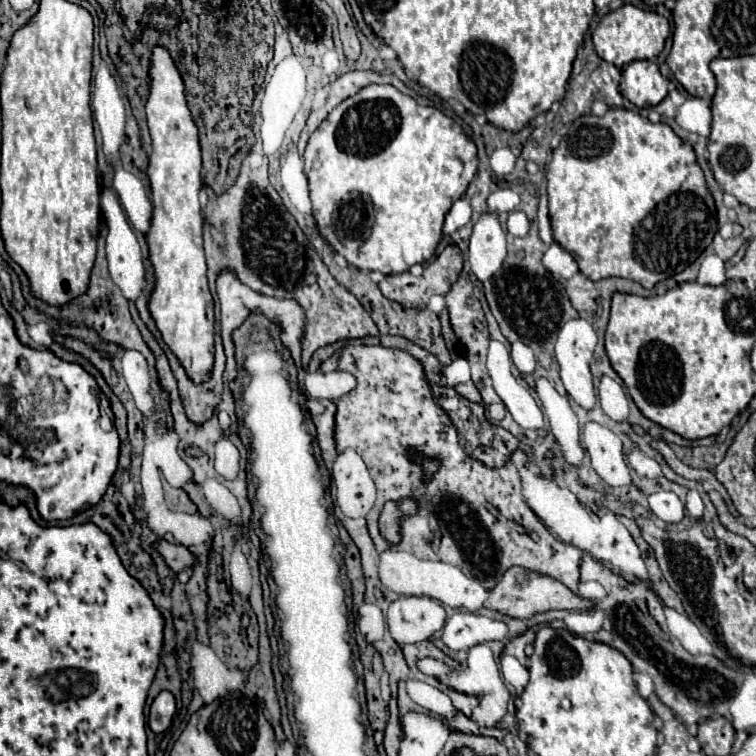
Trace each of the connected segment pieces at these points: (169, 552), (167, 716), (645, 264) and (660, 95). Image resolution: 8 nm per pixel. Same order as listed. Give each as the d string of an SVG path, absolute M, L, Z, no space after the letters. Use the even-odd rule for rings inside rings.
M158 540L158 542L154 542L154 550L164 558L168 568L172 568L174 572L180 572L194 564L194 556L186 546L168 544L166 540Z
M162 690L154 698L154 702L150 706L150 714L148 714L148 726L150 726L150 730L156 732L156 734L164 732L170 726L174 712L176 712L176 702L174 702L172 692Z
M614 108L608 110L606 116L598 118L592 114L580 116L570 124L568 134L560 140L558 148L552 154L552 160L546 168L546 190L548 190L548 206L550 206L550 222L552 222L552 234L554 240L568 250L570 254L574 254L574 260L580 266L580 272L590 278L590 280L602 280L602 278L610 278L610 276L618 276L618 278L630 278L646 288L654 288L658 282L682 272L684 268L688 268L702 252L704 248L712 242L714 234L716 234L716 206L714 200L706 188L706 180L702 174L702 168L696 162L696 154L692 150L692 146L684 140L680 140L672 128L668 124L652 124L646 117L626 110L626 108Z
M634 60L622 70L620 92L638 108L654 108L668 94L668 82L662 78L656 64Z

